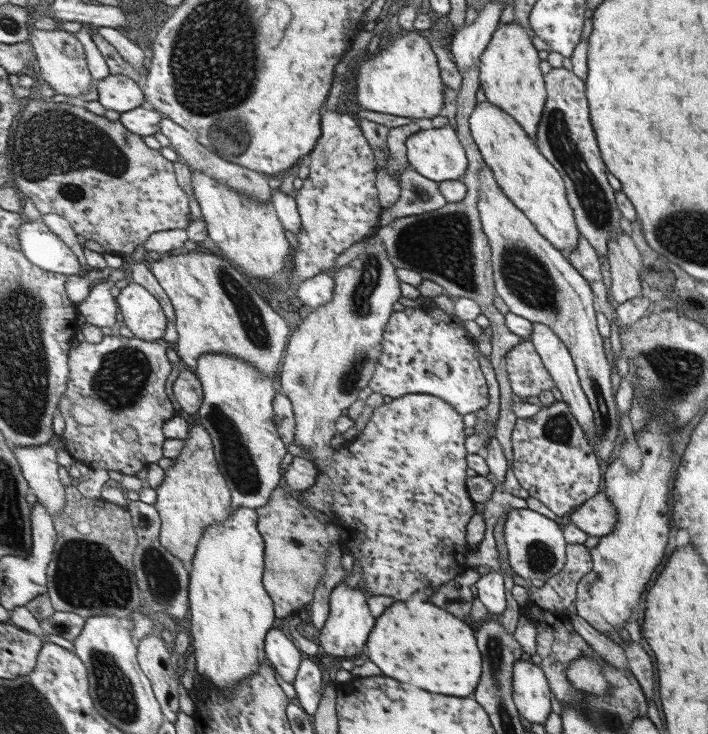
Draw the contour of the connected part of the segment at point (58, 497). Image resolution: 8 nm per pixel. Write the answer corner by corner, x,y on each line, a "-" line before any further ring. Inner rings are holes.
49,444
13,447
39,502
58,517
68,503
67,486
60,480
62,466
58,462
58,447

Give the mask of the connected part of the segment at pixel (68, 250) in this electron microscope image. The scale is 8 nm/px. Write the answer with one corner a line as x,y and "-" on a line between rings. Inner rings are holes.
42,220
21,226
23,249
40,268
72,276
81,275
83,266
78,253

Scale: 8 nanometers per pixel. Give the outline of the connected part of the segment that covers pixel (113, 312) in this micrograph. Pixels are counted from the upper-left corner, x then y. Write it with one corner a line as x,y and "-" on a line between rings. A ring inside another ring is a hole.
113,282
98,283
92,287
89,297
81,305
82,314
87,322
98,327
116,326
120,320
119,300
112,294

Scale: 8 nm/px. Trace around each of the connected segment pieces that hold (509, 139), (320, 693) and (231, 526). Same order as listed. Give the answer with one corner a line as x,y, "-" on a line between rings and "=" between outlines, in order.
488,100
476,104
472,116
469,118
469,123
474,142
480,148
485,163
493,171
496,181
504,189
505,194
533,221
534,226
558,250
568,248
568,250
573,251
576,249
580,242
581,234
576,228
576,222
574,222
574,214
572,214
572,207
568,202
564,179
560,176
558,170
552,166
552,163
540,152
540,149
534,146
534,142
530,140
529,133
521,123
513,115
508,114
501,107
493,105
=
312,657
304,658
294,686
297,690
297,703
316,716
325,693
325,686
324,672
=
242,507
235,509
233,518
229,521
214,524
207,528
205,537
200,541
200,546
197,552
197,557
194,563
194,570
191,573
191,612
192,612
192,643
197,660
197,670
199,674
211,680
216,686
221,687
223,694
233,694
233,690
245,681
247,678
253,677
260,672
262,665
268,659
267,656
267,638
276,624
277,603
273,595
269,593
269,589
265,585
265,576
267,569
267,544
264,535
259,529
259,514
256,509

